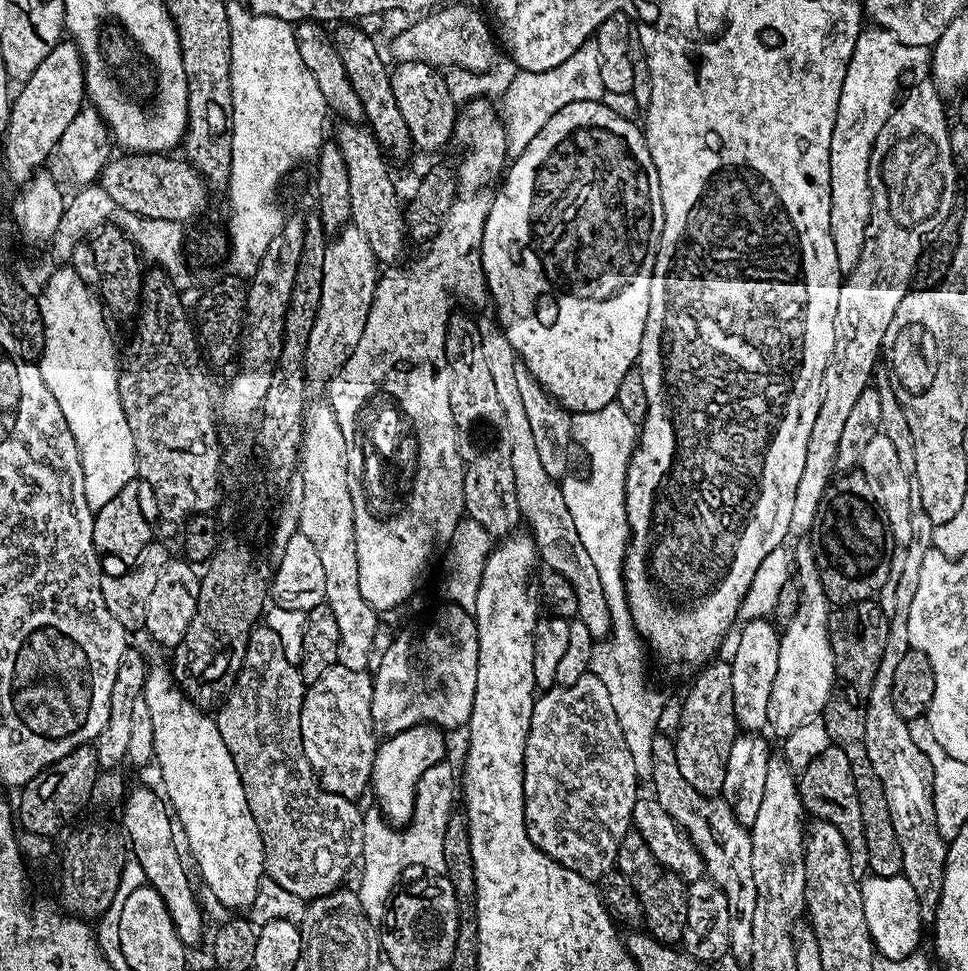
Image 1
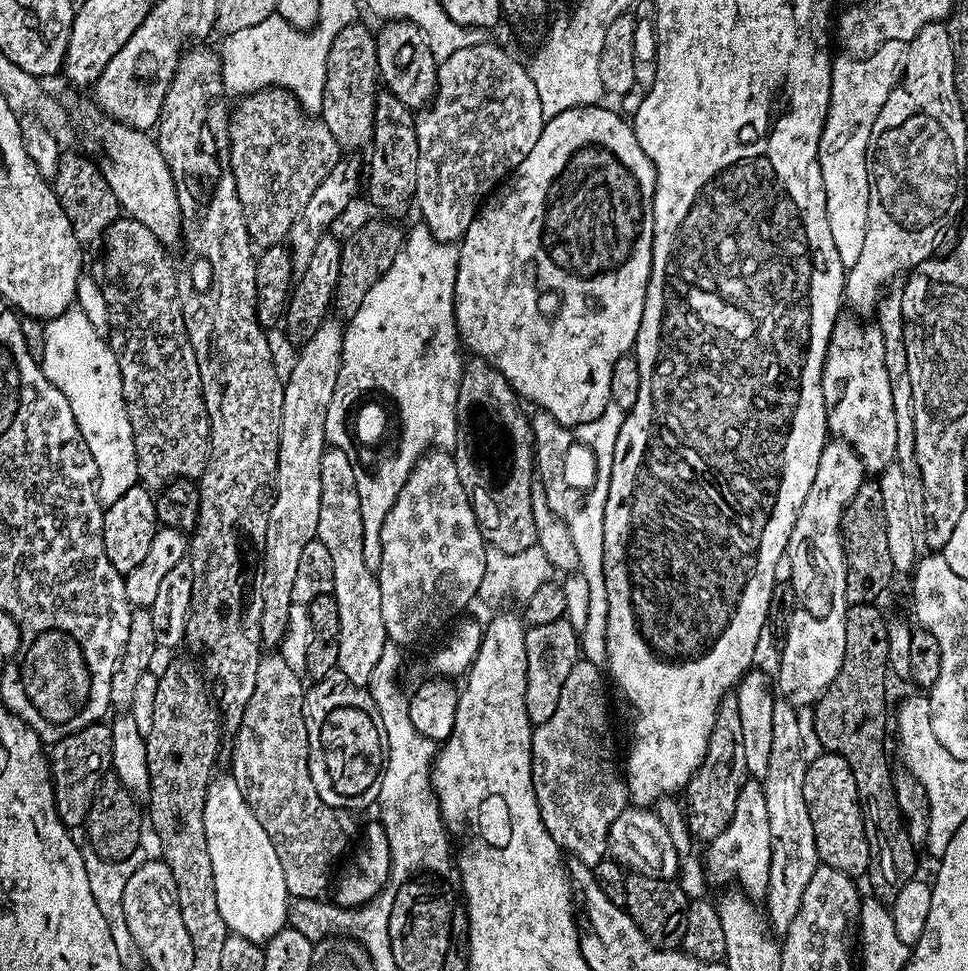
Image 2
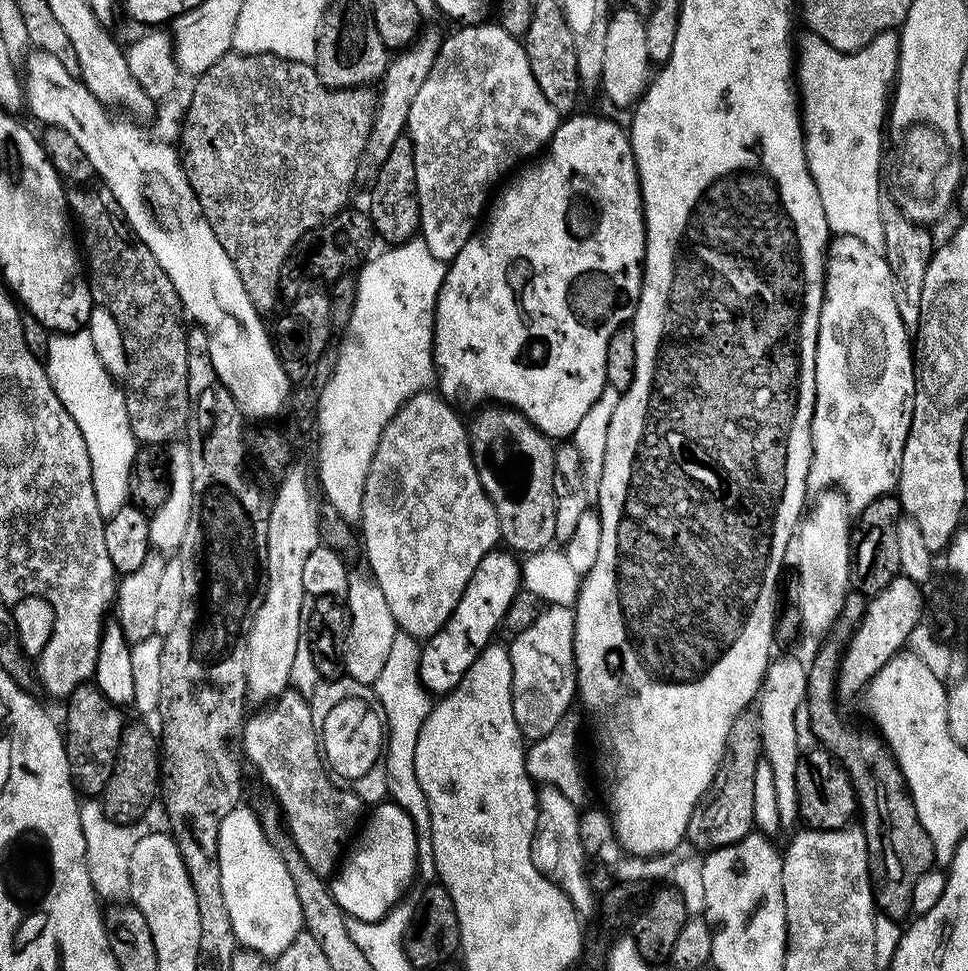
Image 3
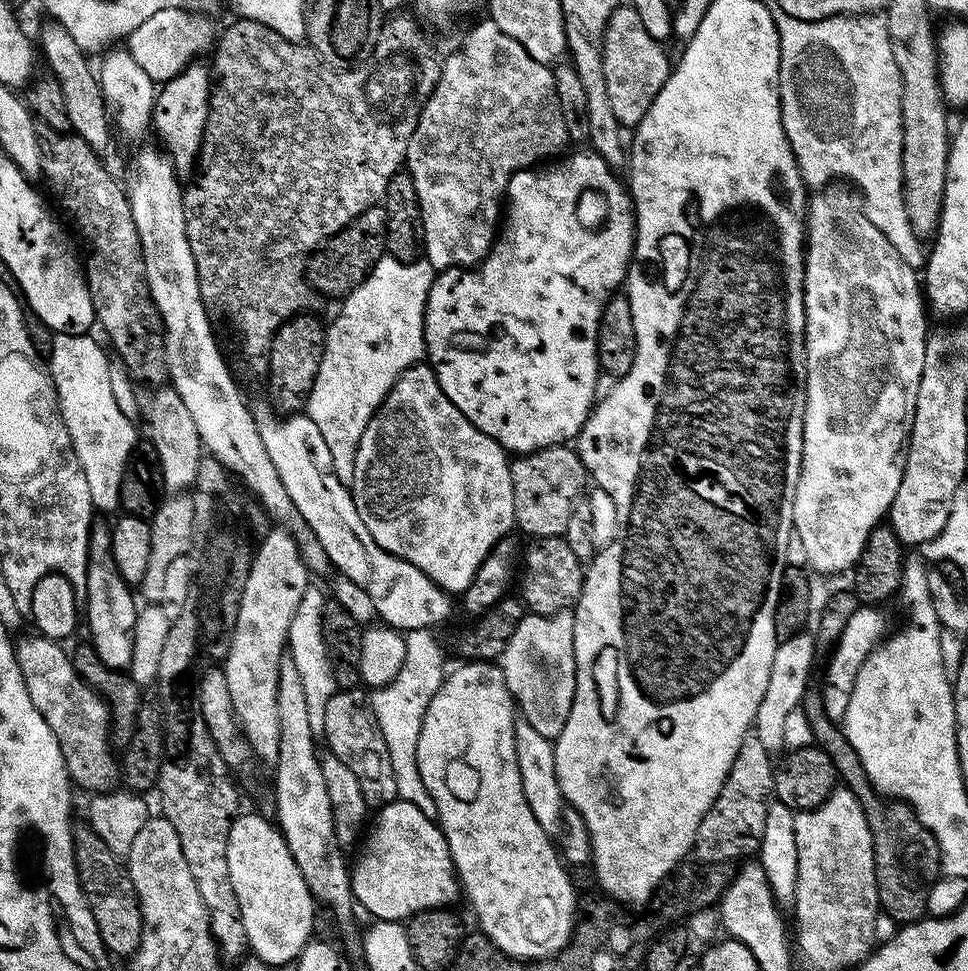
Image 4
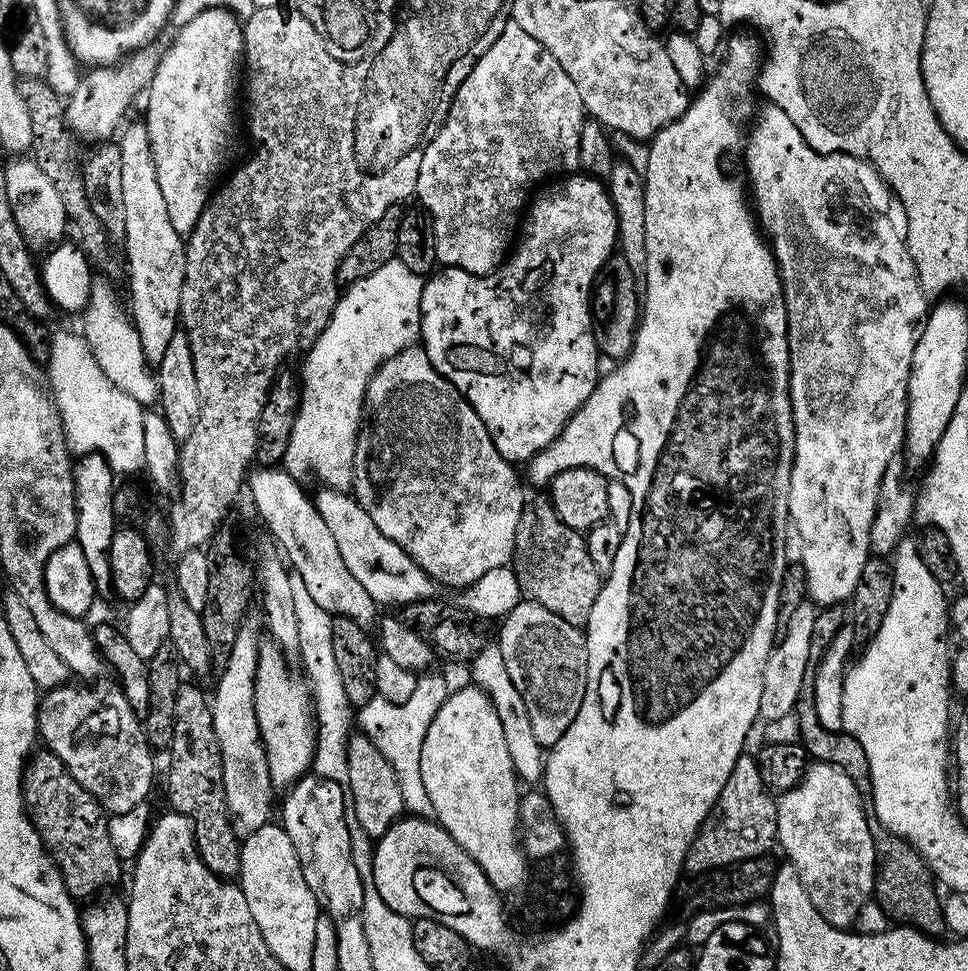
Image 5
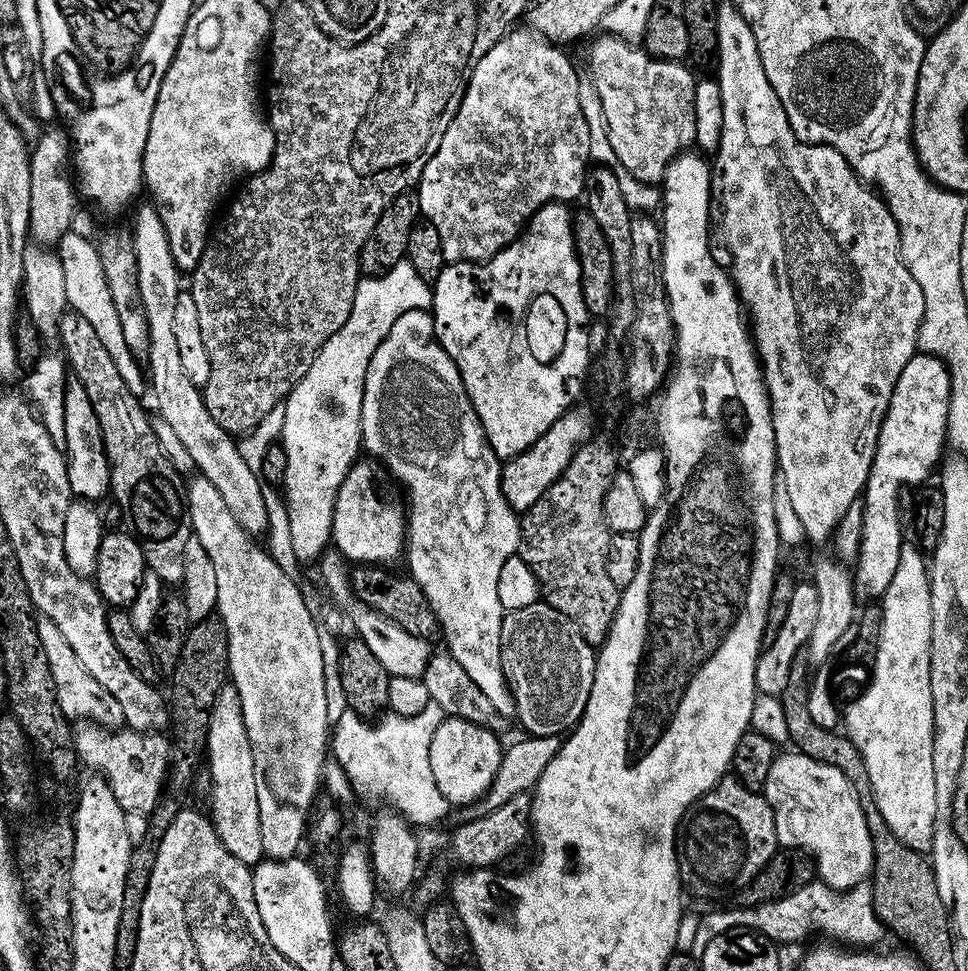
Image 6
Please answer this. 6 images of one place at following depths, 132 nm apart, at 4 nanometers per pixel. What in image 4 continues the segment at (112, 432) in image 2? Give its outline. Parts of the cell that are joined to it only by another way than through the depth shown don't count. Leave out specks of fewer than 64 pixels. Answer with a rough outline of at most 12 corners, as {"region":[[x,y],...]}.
{"region":[[53,335],[60,416],[99,511],[120,508],[134,424],[91,335]]}

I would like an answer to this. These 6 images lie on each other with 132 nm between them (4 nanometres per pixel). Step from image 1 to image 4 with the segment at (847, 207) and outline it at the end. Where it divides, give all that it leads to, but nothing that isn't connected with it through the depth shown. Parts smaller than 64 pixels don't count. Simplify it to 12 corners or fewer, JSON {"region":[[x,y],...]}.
{"region":[[779,10],[805,185],[852,186],[911,268],[904,87],[880,14]]}

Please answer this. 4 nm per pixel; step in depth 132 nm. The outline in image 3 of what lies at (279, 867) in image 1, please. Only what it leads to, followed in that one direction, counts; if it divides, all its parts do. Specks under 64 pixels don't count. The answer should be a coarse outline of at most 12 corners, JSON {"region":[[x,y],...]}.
{"region":[[309,697],[247,717],[243,755],[306,866],[337,871],[366,805],[328,777]]}

